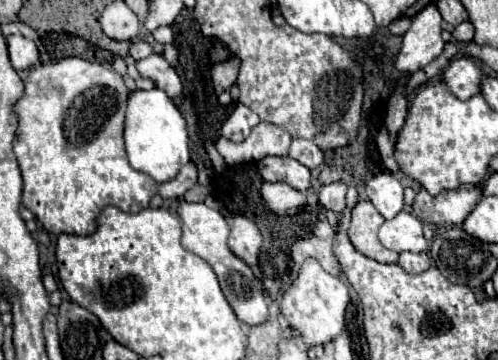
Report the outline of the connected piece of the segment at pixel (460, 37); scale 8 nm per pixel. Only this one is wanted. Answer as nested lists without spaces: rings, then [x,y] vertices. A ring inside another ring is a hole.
[[[463,21],[461,25],[457,25],[455,27],[455,31],[453,31],[453,37],[457,39],[457,41],[461,41],[461,43],[469,43],[469,41],[473,41],[473,25],[469,23],[469,21]]]

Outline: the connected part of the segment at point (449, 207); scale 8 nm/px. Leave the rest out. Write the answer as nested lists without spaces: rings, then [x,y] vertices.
[[[475,185],[443,189],[439,195],[429,195],[423,187],[419,187],[413,203],[413,215],[429,225],[463,225],[479,199],[481,193],[475,189]]]

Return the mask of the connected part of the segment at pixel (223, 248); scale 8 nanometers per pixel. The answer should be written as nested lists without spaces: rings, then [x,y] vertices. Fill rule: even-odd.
[[[181,201],[179,205],[179,217],[183,221],[183,247],[195,255],[199,255],[201,259],[205,259],[215,275],[219,277],[219,285],[221,291],[227,299],[227,303],[231,305],[235,317],[249,325],[261,325],[269,319],[269,305],[267,305],[267,293],[263,289],[261,279],[253,273],[251,265],[247,265],[243,259],[235,257],[235,253],[231,253],[229,245],[227,245],[227,237],[229,237],[229,225],[223,219],[223,215],[215,209],[209,209],[203,203],[187,203]]]

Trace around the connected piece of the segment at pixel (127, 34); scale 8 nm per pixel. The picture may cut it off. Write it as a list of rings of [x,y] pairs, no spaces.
[[[113,1],[101,13],[101,29],[111,39],[135,39],[139,35],[139,19],[125,5],[125,1]]]

